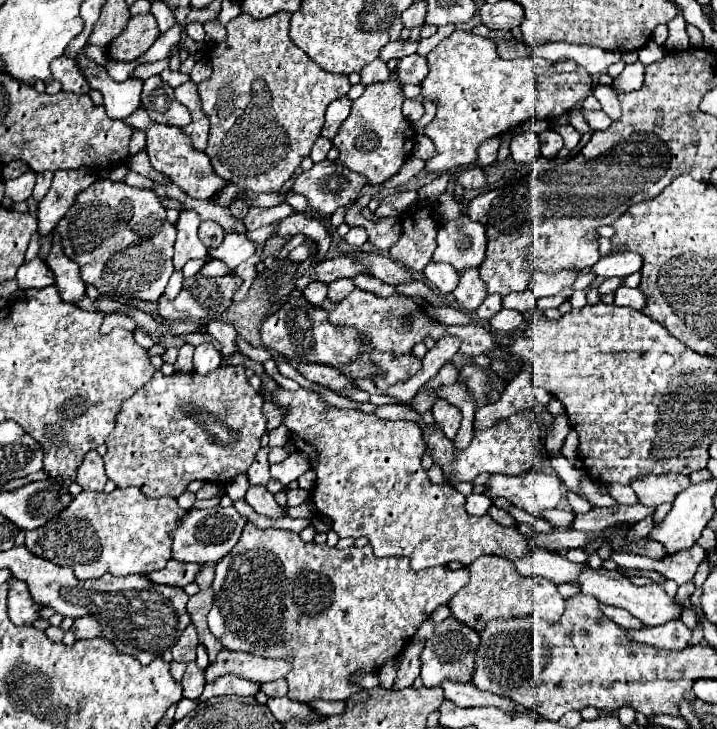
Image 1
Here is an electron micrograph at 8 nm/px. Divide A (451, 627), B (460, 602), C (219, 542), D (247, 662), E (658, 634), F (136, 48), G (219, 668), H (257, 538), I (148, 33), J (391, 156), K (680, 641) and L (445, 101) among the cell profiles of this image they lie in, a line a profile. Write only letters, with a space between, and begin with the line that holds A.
A
B
C
D G
E K
F I
H
J
L

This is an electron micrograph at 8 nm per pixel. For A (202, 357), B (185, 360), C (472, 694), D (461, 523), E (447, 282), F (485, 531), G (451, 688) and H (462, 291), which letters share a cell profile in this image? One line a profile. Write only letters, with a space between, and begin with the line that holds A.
A
B
C G
D F
E
H

